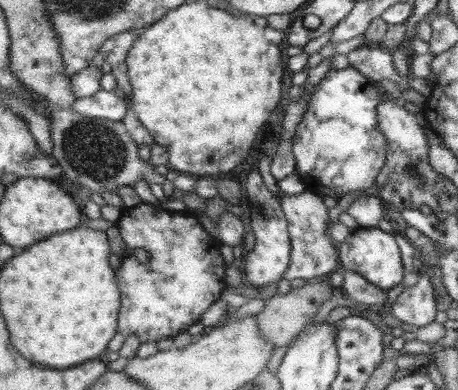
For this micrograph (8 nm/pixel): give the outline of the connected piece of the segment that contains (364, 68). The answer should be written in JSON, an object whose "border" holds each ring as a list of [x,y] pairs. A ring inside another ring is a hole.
{"border":[[[381,45],[376,47],[358,47],[347,54],[350,65],[357,69],[361,75],[365,75],[369,80],[379,83],[382,79],[390,79],[395,83],[401,80],[393,67],[393,57],[391,52],[387,51]]]}

